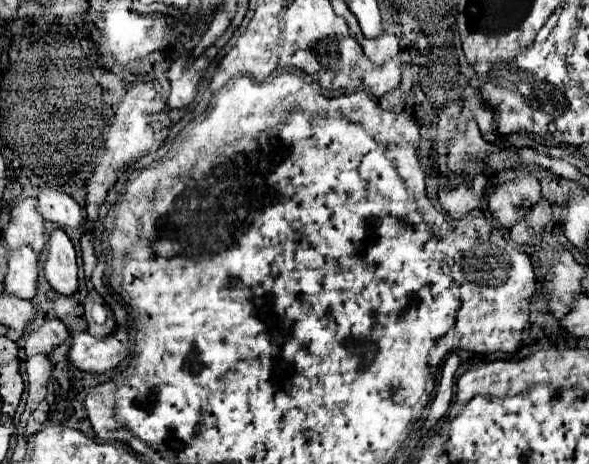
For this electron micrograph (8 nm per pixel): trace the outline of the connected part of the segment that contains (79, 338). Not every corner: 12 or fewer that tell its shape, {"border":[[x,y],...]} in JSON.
{"border":[[127,331],[95,339],[73,335],[69,361],[83,371],[103,373],[129,353]]}

